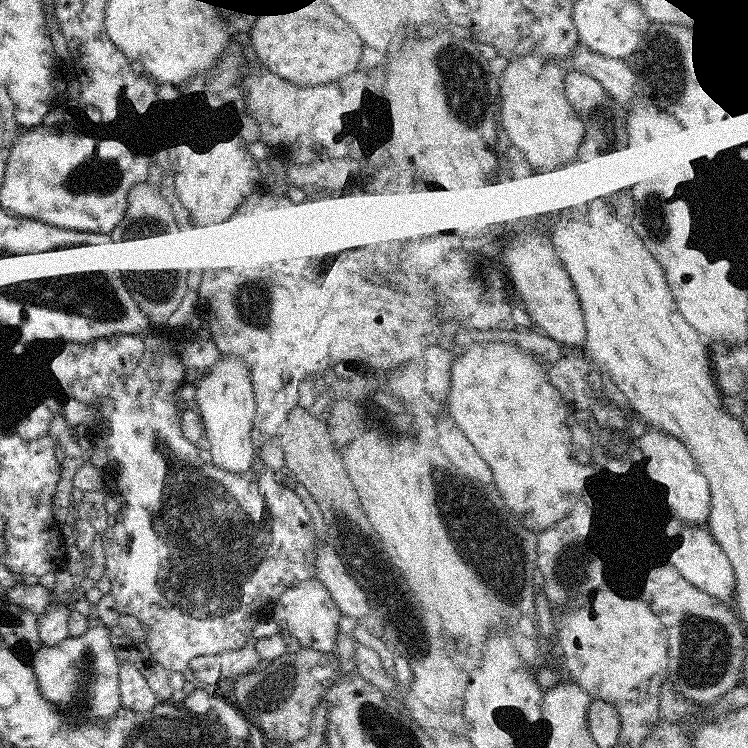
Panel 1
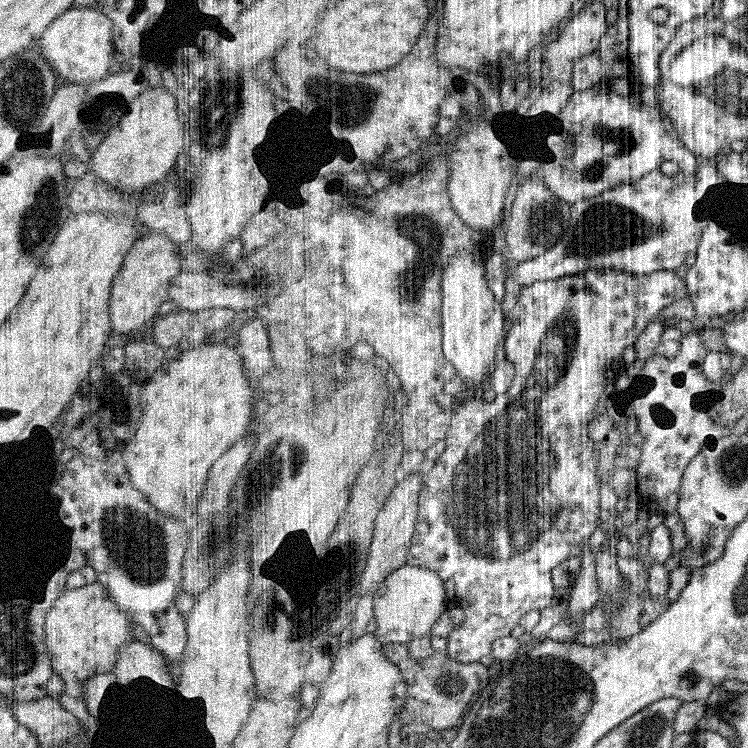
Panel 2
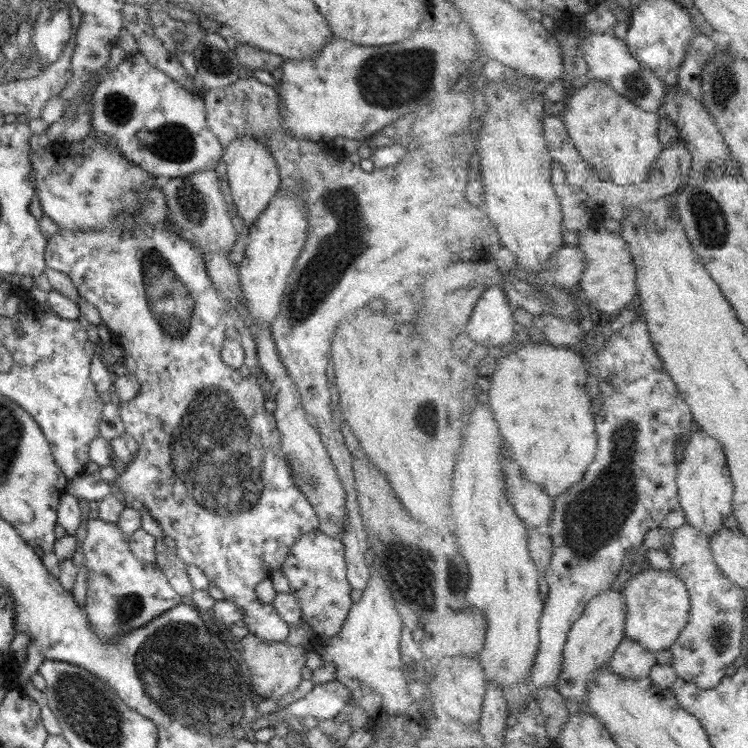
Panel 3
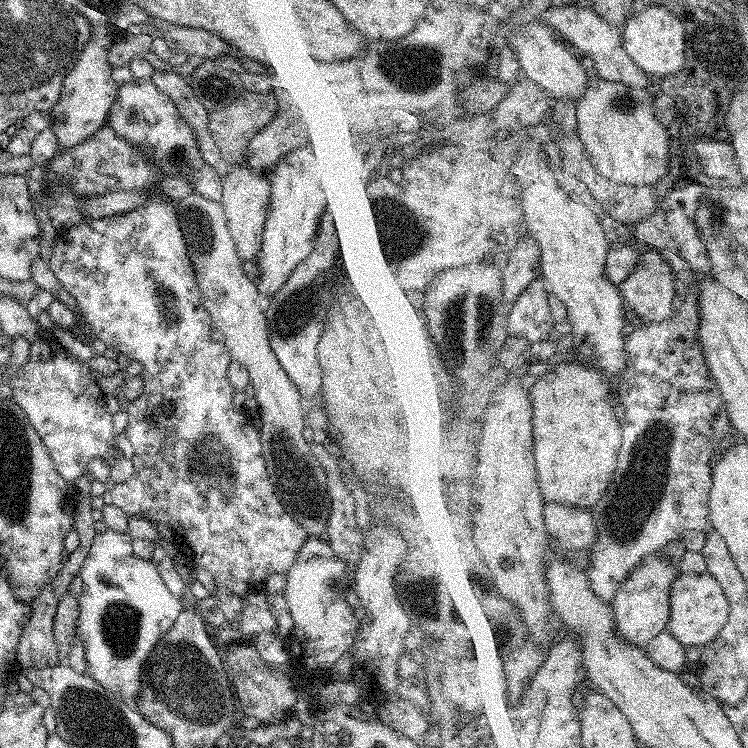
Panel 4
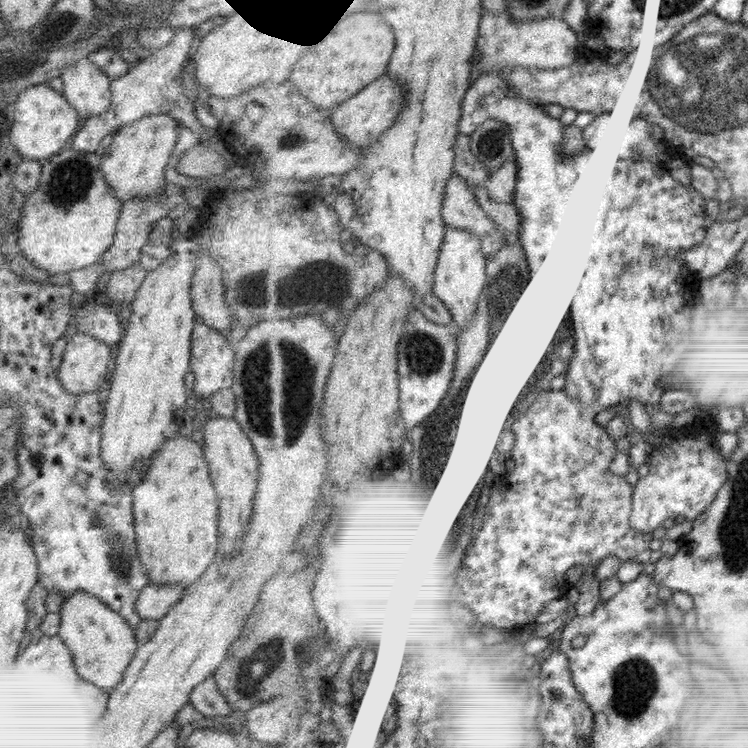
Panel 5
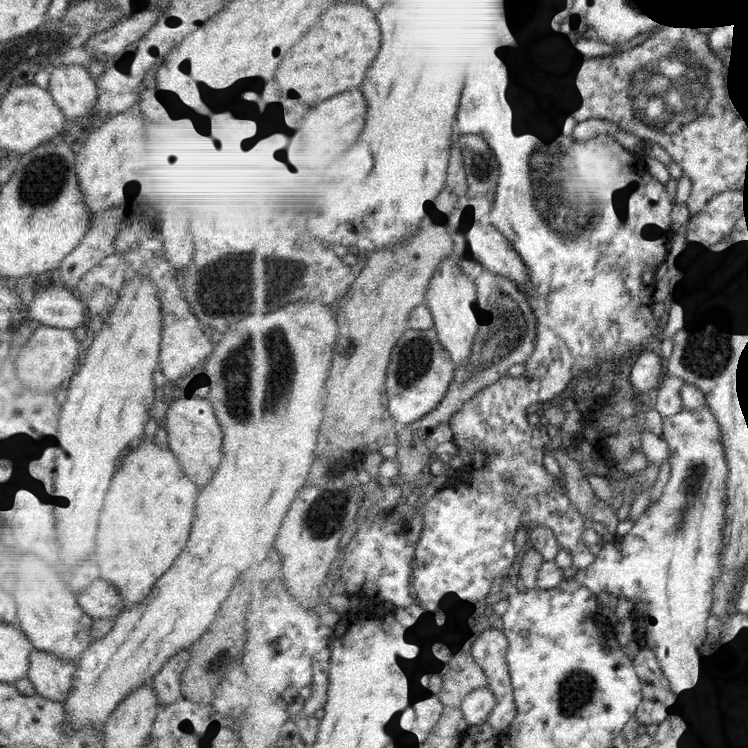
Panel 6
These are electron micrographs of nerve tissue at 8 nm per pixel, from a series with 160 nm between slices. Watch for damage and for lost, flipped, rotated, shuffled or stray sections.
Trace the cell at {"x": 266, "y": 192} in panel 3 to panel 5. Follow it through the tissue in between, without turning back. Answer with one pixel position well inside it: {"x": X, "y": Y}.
{"x": 460, "y": 276}

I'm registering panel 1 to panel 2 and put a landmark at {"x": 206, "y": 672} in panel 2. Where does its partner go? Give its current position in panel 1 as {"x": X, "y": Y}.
{"x": 514, "y": 687}

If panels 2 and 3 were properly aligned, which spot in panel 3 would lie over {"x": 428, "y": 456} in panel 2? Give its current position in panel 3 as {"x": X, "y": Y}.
{"x": 299, "y": 426}

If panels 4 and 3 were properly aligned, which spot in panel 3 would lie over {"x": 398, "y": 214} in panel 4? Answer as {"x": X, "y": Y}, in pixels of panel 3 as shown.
{"x": 367, "y": 214}

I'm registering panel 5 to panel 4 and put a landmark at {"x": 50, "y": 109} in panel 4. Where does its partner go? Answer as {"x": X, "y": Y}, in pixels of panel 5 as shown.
{"x": 683, "y": 153}

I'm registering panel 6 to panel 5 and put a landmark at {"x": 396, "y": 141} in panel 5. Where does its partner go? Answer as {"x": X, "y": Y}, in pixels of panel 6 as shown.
{"x": 386, "y": 140}

